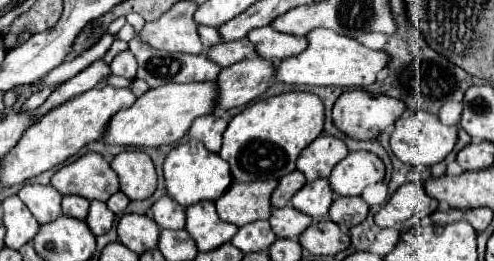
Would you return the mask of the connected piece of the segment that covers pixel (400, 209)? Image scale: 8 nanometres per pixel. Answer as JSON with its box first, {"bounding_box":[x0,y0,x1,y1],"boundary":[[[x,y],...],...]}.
{"bounding_box":[374,183,438,233],"boundary":[[[422,183],[402,185],[386,205],[376,213],[374,221],[378,227],[390,227],[400,233],[412,229],[420,223],[422,217],[428,217],[436,211],[438,201],[428,197]]]}

